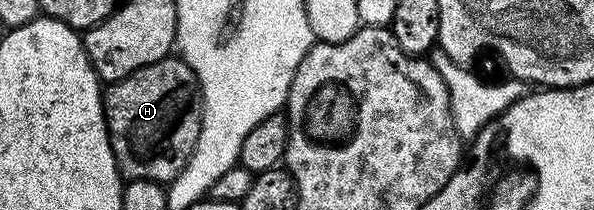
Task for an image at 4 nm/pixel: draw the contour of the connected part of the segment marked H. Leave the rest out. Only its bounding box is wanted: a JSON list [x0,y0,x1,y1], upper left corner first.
[101,56,201,184]

